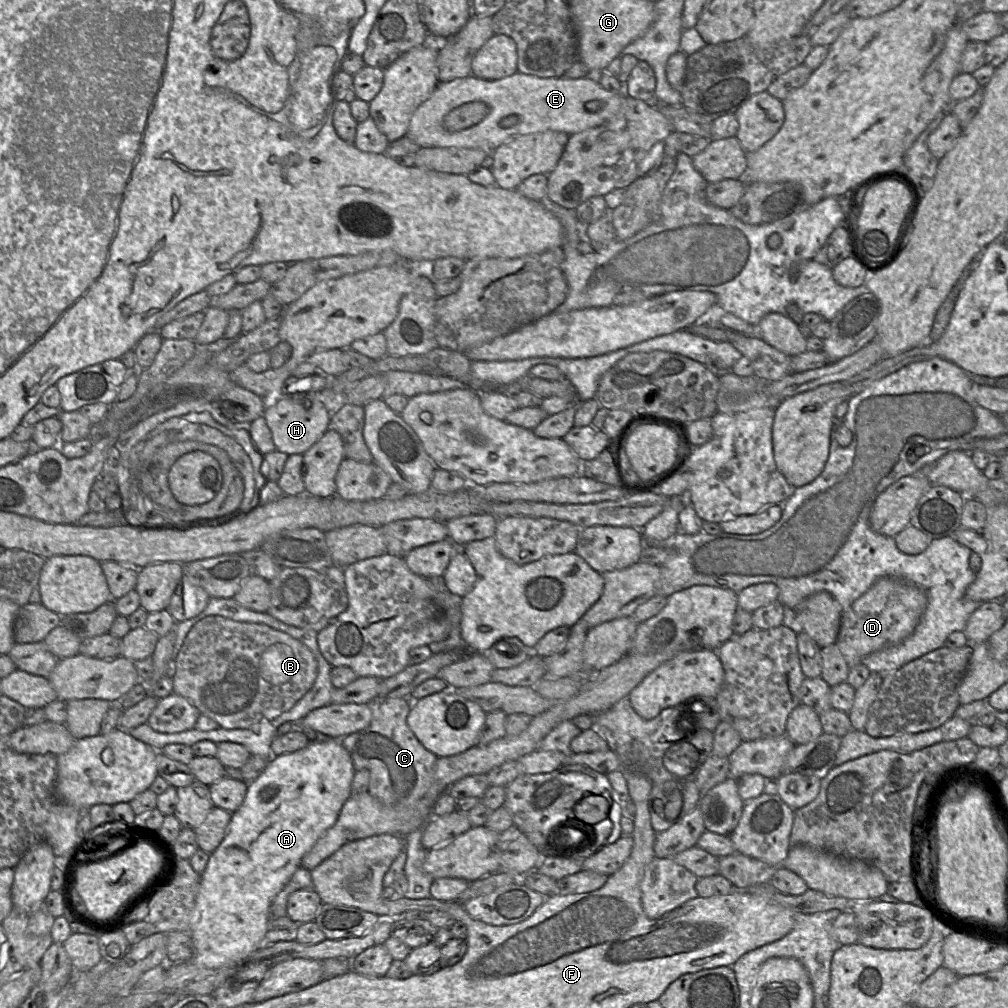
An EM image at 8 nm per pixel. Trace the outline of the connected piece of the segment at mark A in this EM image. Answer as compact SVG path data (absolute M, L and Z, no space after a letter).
M331 738L322 743L309 742L306 747L295 752L270 757L262 774L247 784L246 796L240 807L231 813L231 820L224 839L210 854L205 870L200 875L200 883L191 915L189 930L193 940L193 956L186 962L191 962L198 967L204 968L242 967L245 965L249 955L265 943L265 937L268 931L269 907L273 899L290 881L297 868L301 866L302 858L311 850L317 840L337 821L343 805L352 794L351 784L354 773L355 770L351 756L341 744L340 739Z

